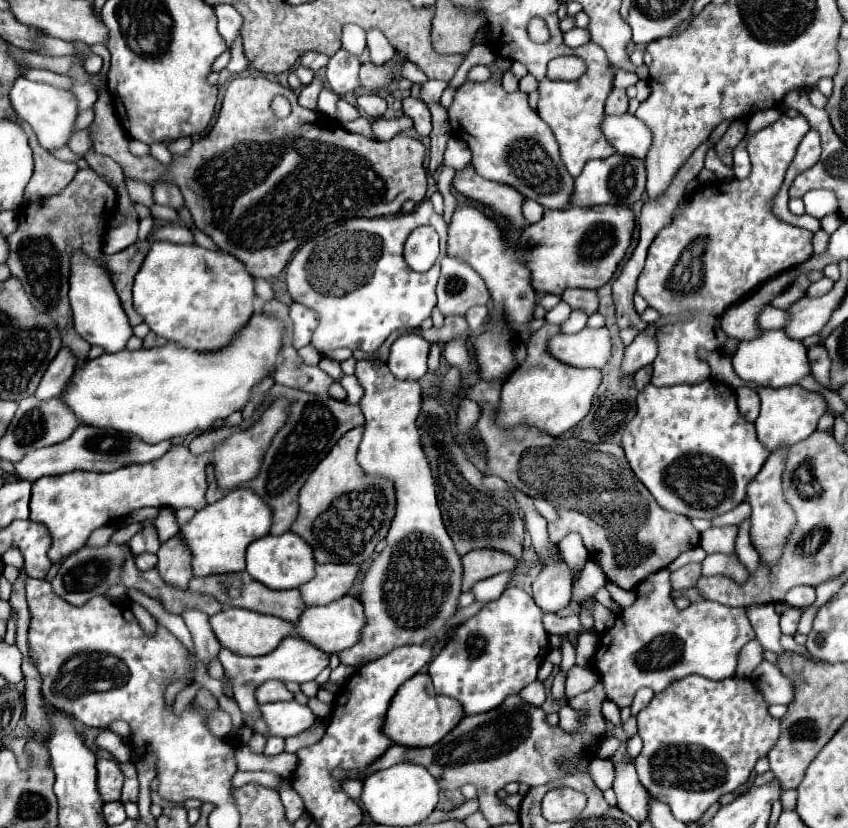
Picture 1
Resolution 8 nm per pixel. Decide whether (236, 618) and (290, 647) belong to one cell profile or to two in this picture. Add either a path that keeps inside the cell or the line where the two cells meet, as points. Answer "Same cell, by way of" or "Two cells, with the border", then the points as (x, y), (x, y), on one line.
Two cells, with the border (221, 648), (229, 649), (230, 651), (232, 651), (232, 653), (235, 653), (236, 655), (260, 656), (271, 653), (287, 636), (290, 636)

